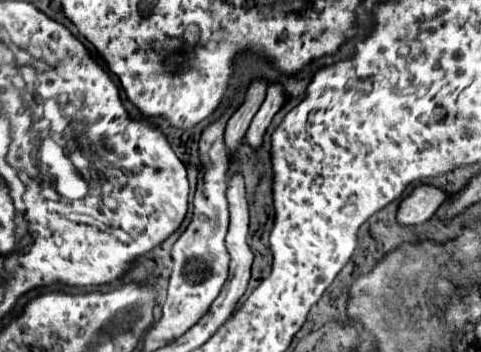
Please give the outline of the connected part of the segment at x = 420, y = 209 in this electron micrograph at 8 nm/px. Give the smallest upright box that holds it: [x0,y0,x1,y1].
[397,185,449,225]

